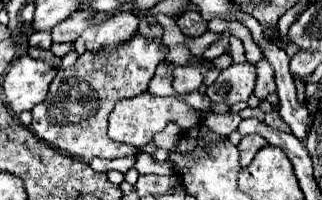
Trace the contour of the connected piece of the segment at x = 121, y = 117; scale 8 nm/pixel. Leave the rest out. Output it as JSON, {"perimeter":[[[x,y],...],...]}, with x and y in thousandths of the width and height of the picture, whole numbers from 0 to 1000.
{"perimeter":[[[447,460],[422,490],[398,490],[398,500],[373,500],[354,550],[342,560],[342,590],[335,590],[335,680],[360,710],[379,710],[379,720],[404,720],[404,730],[447,730],[460,720],[484,660],[509,650],[509,630],[522,610],[547,610],[565,650],[590,640],[596,620],[618,620],[621,570],[602,560],[593,530],[584,530],[578,510],[565,510],[559,490],[491,490],[491,480],[472,480],[466,460]]]}

